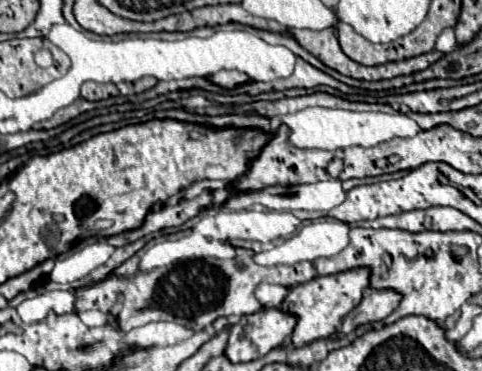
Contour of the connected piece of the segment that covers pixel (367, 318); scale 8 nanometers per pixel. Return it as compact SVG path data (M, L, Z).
M365 291L361 303L343 319L335 337L345 337L355 331L359 325L383 321L399 305L399 295L395 291Z

